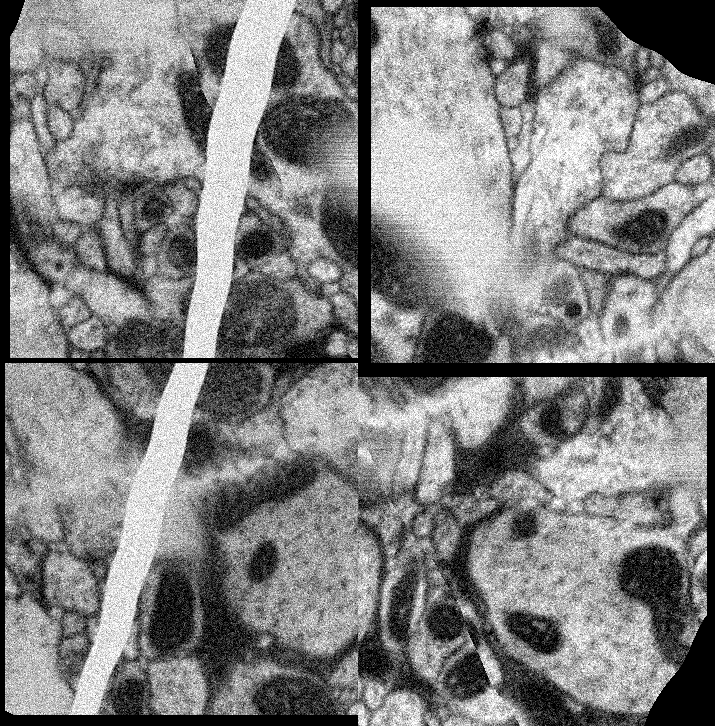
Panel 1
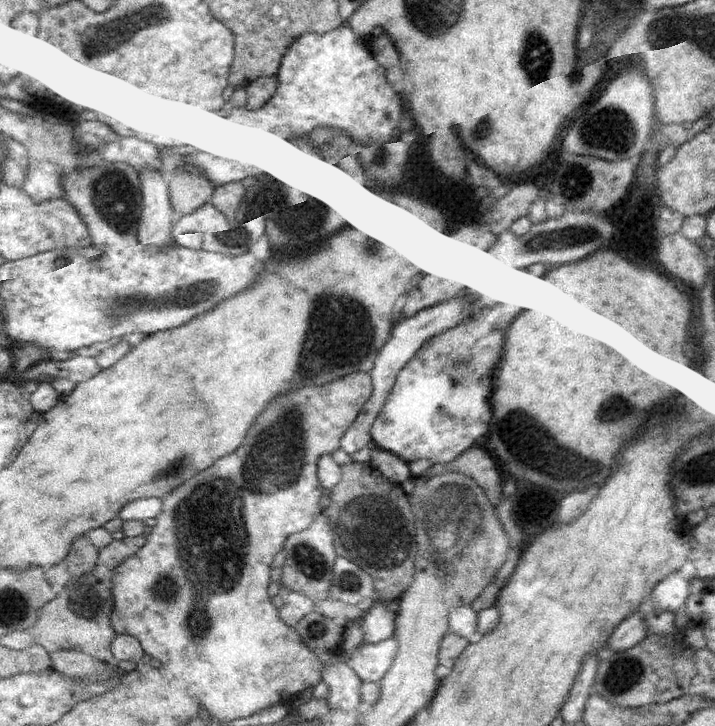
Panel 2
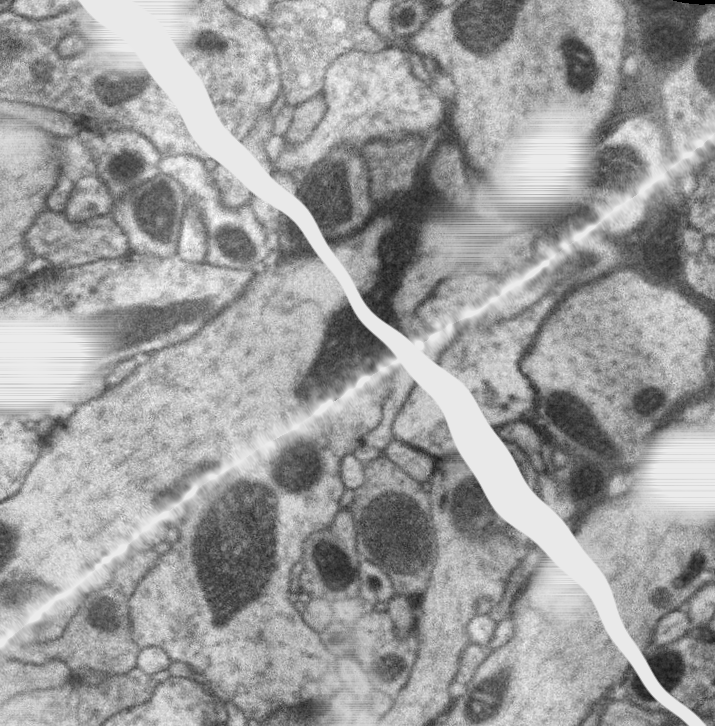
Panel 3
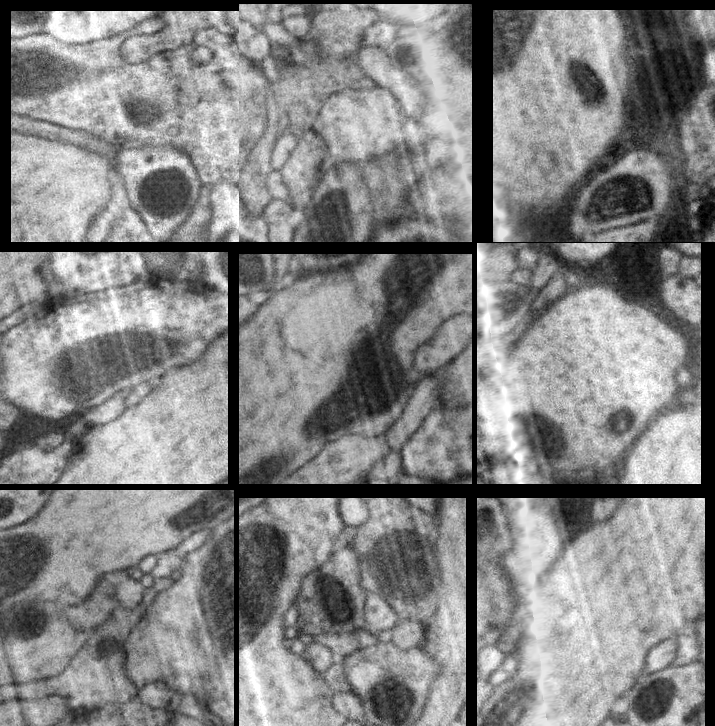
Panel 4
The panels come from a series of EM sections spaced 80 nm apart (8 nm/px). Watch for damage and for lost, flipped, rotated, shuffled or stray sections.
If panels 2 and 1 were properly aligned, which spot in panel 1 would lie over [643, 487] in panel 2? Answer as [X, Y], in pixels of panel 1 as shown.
[184, 556]

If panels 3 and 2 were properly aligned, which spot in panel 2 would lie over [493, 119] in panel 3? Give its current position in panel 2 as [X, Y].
[449, 94]

